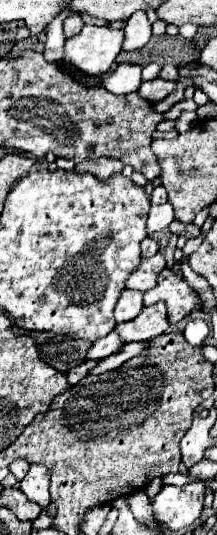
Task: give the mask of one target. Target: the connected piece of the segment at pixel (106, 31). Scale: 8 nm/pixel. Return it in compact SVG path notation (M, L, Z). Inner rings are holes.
M83 26L77 36L67 38L63 62L83 74L99 76L109 70L121 52L121 42L123 30L109 26Z

